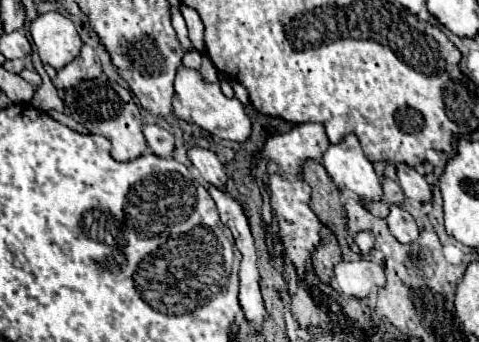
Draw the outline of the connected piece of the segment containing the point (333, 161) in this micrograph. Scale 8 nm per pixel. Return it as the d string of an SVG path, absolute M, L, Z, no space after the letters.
M348 134L344 142L330 146L322 158L322 166L338 190L350 190L370 202L378 202L382 198L380 178L376 176L372 162L364 156L354 134Z

